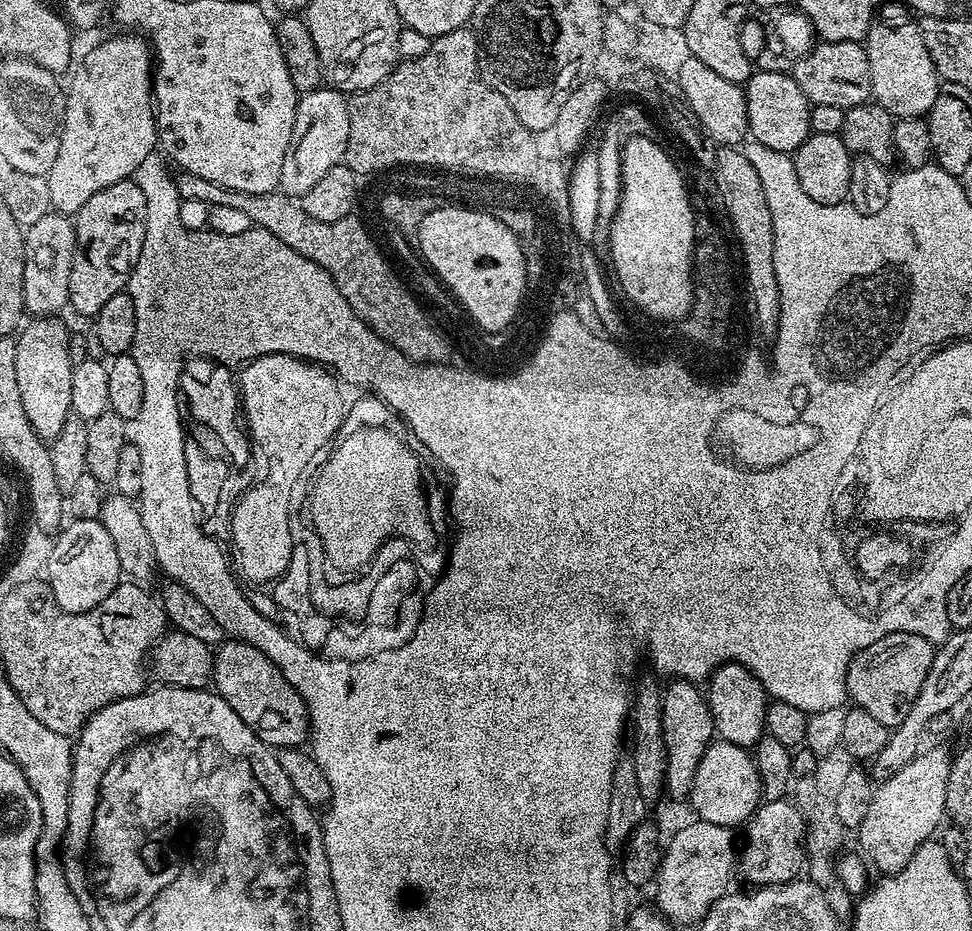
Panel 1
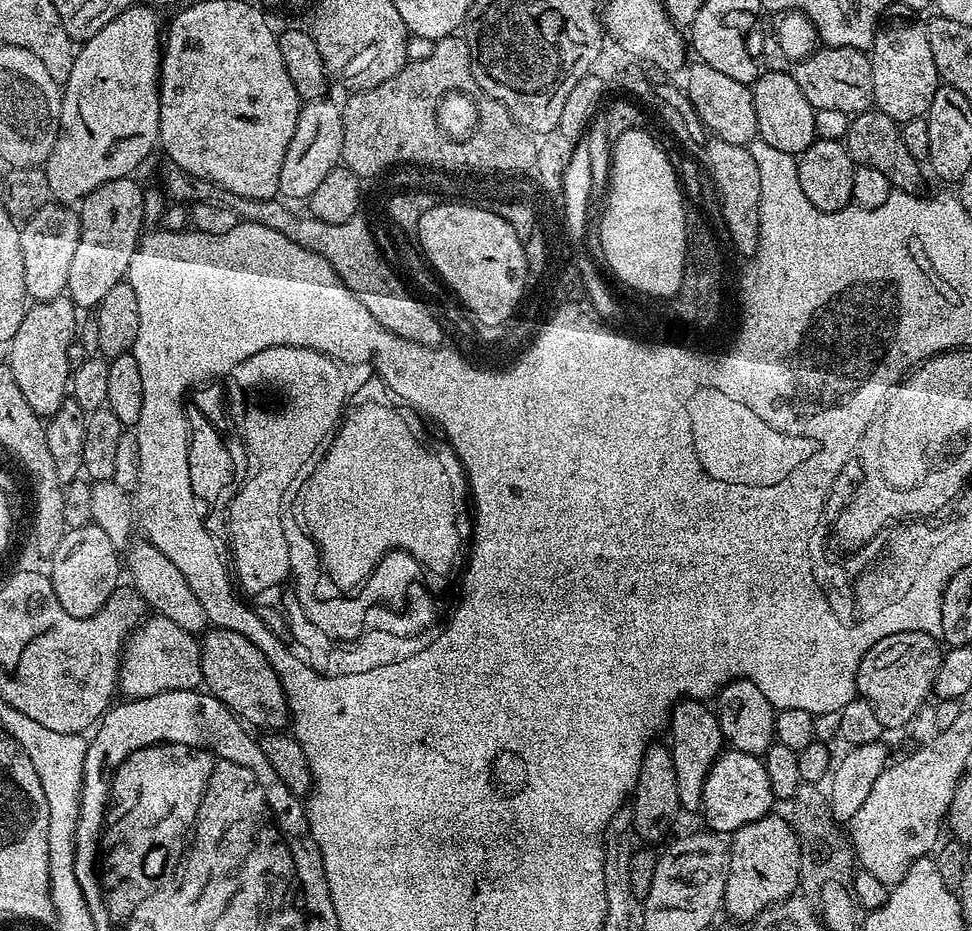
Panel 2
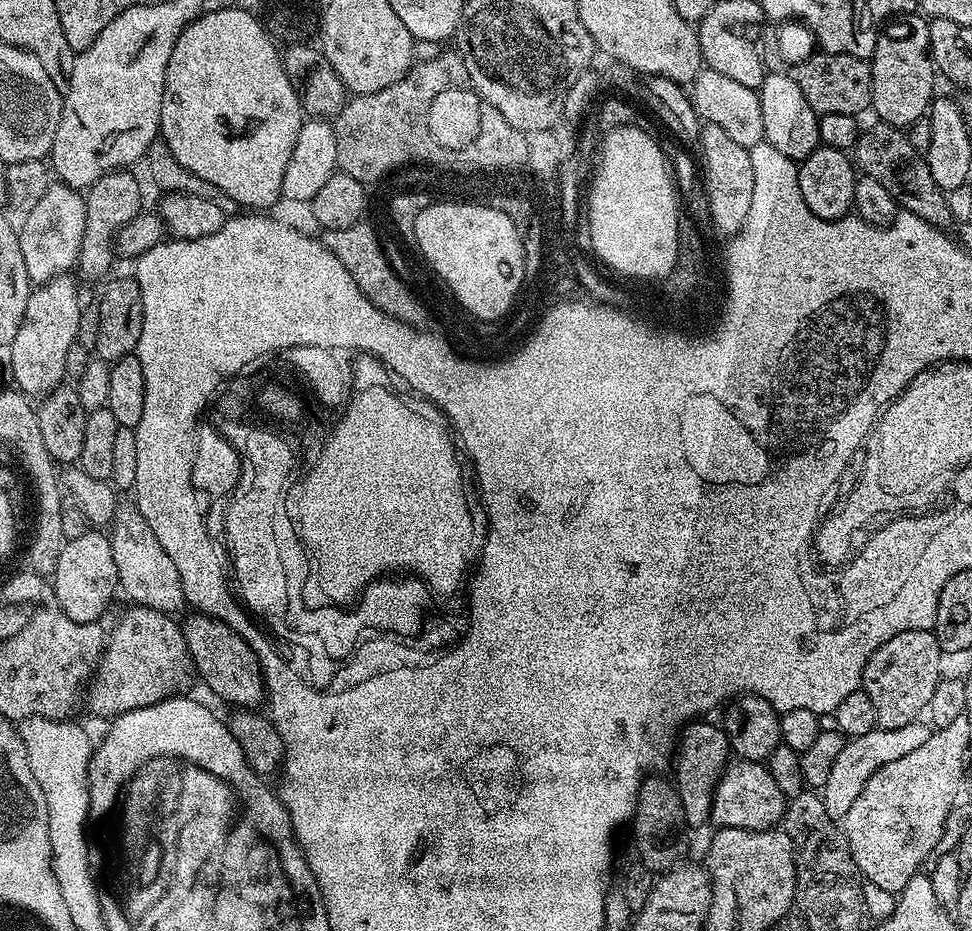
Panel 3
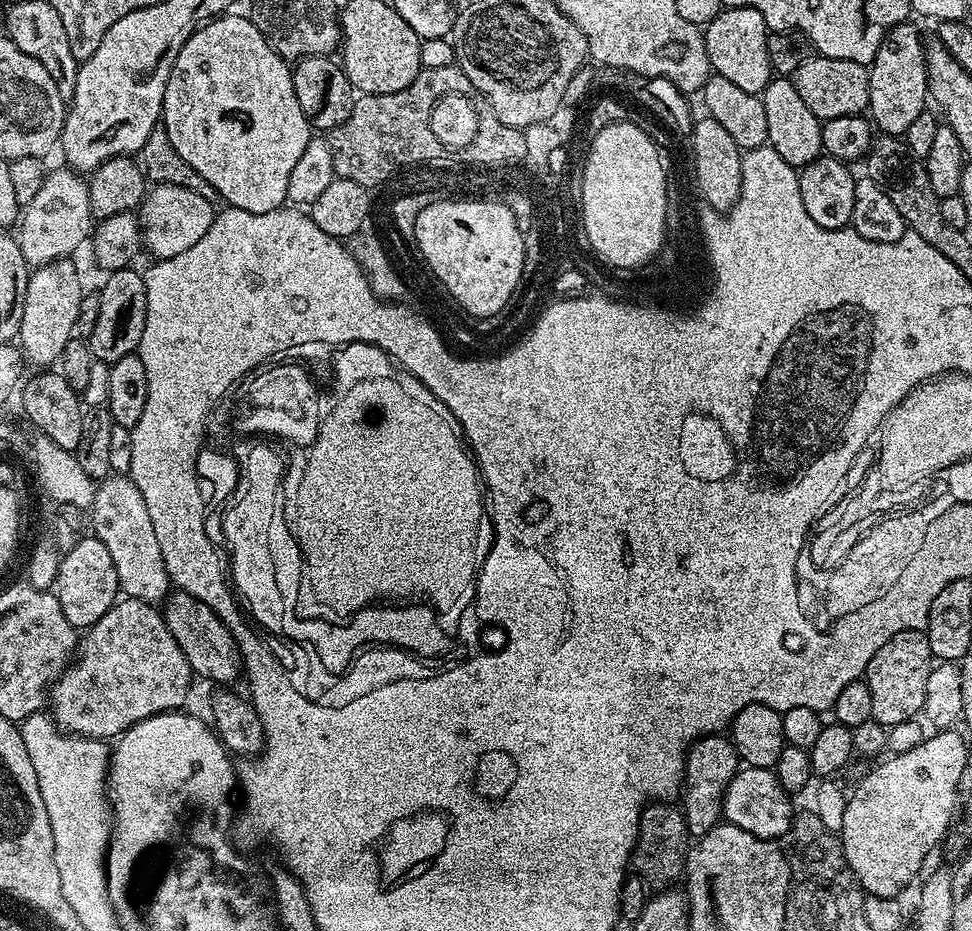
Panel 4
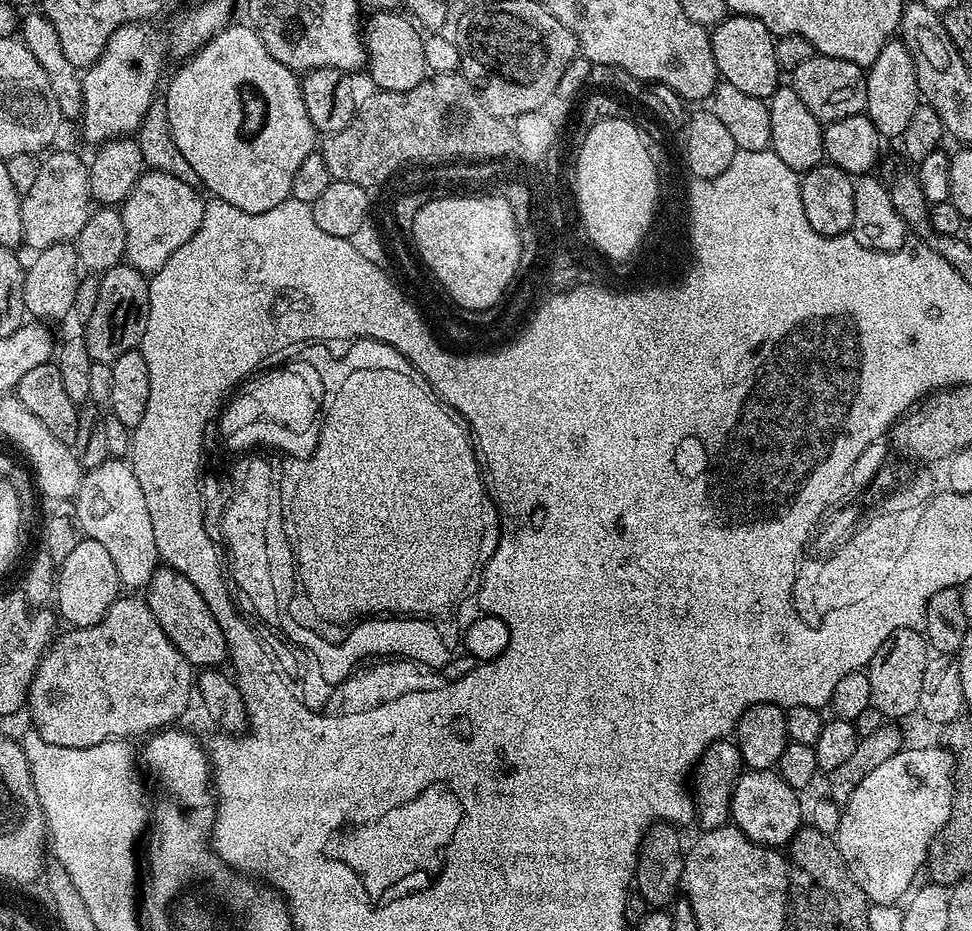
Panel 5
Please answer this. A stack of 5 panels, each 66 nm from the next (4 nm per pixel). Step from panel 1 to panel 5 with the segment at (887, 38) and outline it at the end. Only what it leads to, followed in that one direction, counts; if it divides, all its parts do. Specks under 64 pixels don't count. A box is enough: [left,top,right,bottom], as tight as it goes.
[866,38,922,137]

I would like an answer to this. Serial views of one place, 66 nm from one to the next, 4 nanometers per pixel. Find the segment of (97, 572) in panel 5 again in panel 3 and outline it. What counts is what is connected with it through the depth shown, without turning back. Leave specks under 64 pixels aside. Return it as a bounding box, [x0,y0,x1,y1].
[51,530,120,624]

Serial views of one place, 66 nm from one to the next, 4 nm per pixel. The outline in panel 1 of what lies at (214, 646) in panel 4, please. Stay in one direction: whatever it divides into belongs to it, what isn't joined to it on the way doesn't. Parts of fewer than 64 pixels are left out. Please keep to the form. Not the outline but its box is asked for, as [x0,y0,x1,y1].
[210,638,309,748]

